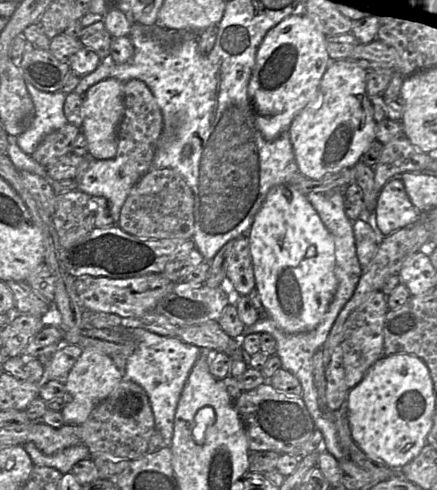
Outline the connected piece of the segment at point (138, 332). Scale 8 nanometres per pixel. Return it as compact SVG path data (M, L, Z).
M142 328L126 329L134 335L137 347L126 360L123 379L137 383L145 390L153 411L155 429L161 433L164 446L170 447L181 393L195 362L205 354L205 350L178 337L161 336Z

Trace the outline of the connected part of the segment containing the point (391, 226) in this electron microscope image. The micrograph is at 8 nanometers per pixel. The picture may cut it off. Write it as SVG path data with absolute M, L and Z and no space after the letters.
M399 177L389 180L379 191L374 217L384 236L410 226L419 220L421 212L412 204Z

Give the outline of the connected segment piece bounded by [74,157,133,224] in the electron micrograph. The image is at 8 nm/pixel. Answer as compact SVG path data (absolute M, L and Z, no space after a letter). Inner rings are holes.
M117 158L111 159L90 159L89 166L80 172L74 180L77 182L77 189L88 194L90 197L104 197L109 204L110 215L113 218L114 224L119 219L121 208L132 189L130 178L121 175L121 166Z

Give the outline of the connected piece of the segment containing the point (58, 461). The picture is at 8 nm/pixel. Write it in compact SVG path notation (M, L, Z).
M33 443L25 444L24 448L34 466L52 467L62 474L71 472L73 466L80 460L91 458L89 449L82 443L63 449L53 455L45 455Z

